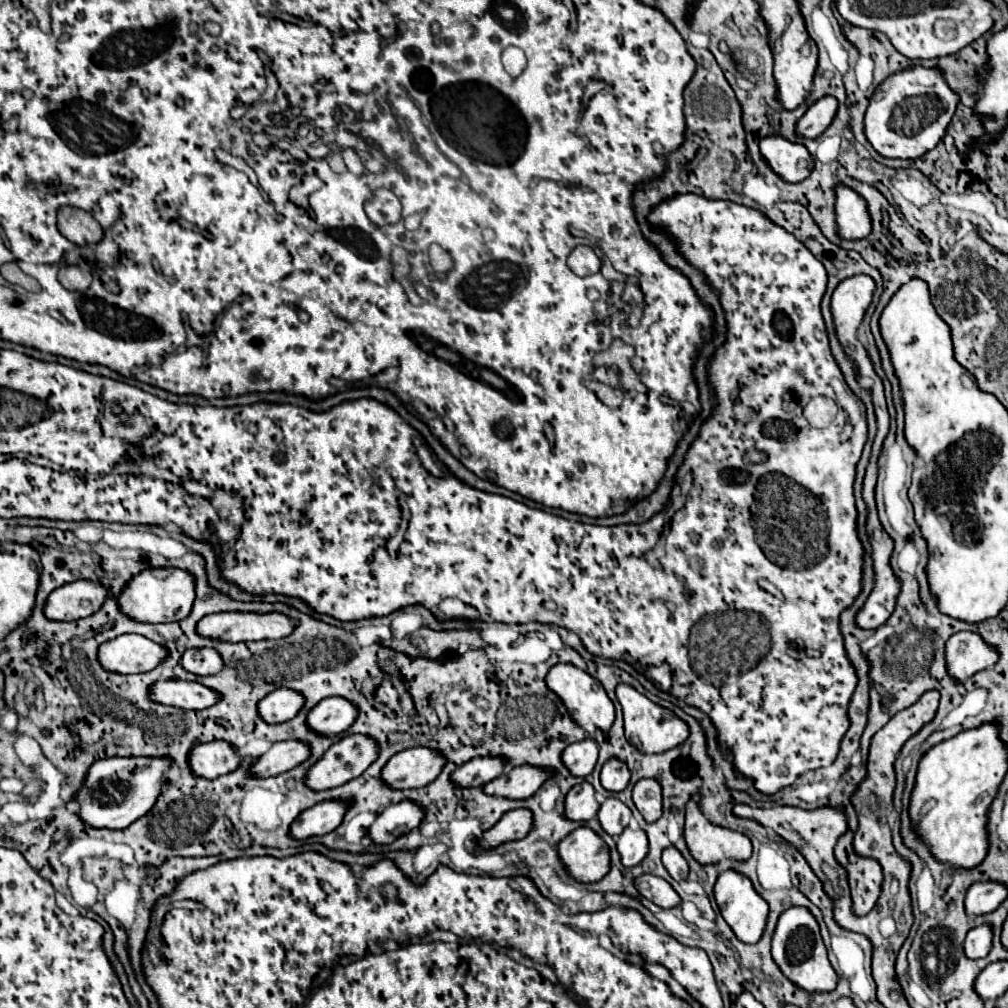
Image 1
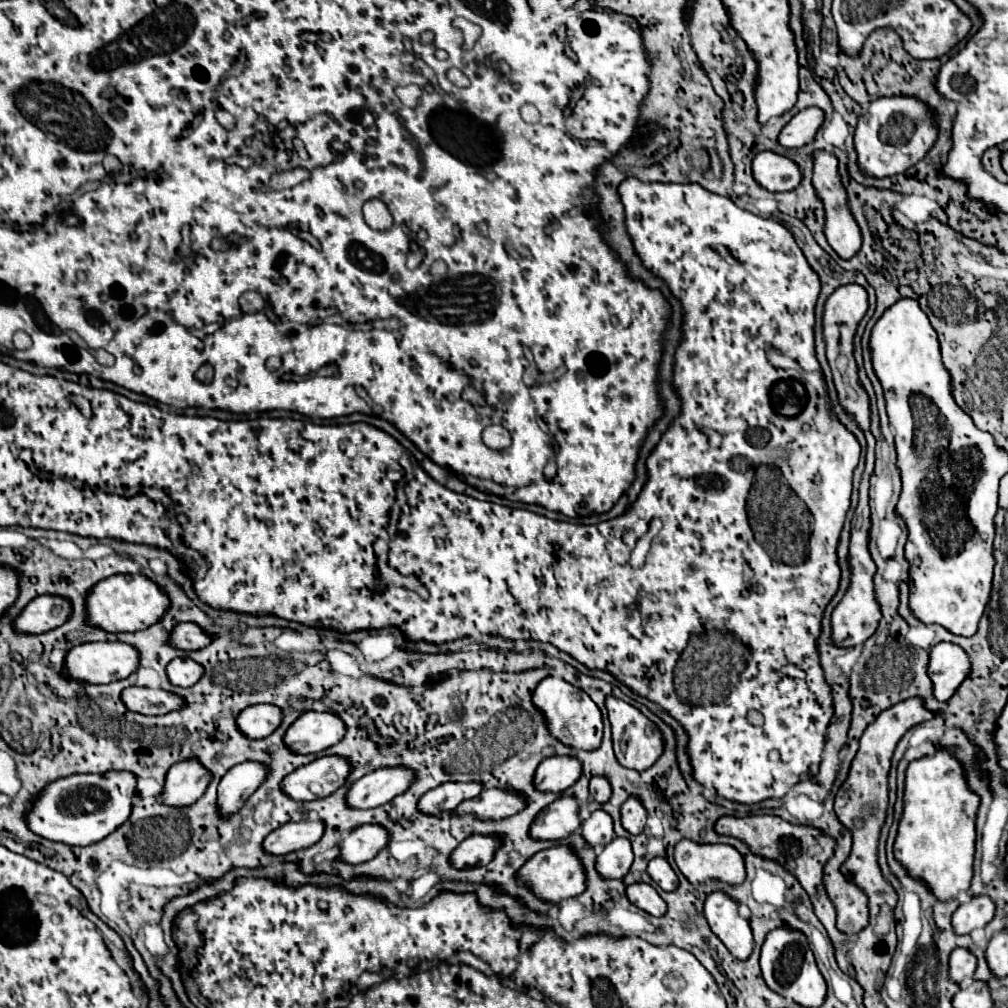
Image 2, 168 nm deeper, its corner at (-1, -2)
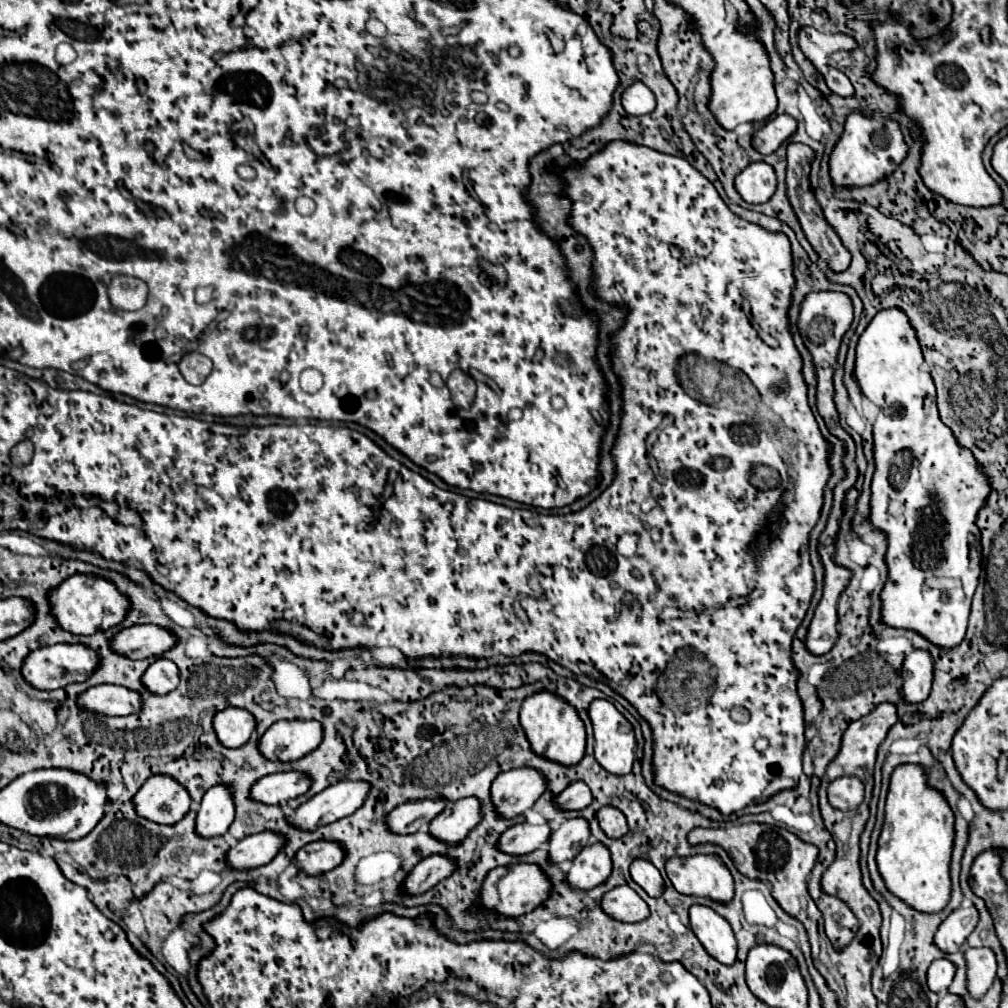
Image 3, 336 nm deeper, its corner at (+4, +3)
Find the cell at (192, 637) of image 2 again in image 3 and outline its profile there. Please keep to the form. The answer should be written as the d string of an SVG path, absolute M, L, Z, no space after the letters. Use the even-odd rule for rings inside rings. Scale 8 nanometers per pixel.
M153 624L123 628L113 636L113 652L121 652L121 656L129 656L131 660L145 660L151 656L159 656L173 648L177 638Z

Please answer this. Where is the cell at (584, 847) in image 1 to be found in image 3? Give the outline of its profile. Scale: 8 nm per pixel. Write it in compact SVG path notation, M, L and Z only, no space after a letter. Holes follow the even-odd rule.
M515 864L515 866L501 866L489 872L481 884L481 892L477 894L477 906L483 906L485 910L493 912L495 916L505 918L517 918L521 914L531 912L539 904L545 902L549 896L549 880L535 864Z

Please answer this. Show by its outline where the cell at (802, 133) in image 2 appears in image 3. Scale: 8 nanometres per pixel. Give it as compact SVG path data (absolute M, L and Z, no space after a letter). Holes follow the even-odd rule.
M783 114L783 116L777 116L773 120L769 120L763 128L755 130L753 134L753 148L761 154L773 154L797 128L797 120Z

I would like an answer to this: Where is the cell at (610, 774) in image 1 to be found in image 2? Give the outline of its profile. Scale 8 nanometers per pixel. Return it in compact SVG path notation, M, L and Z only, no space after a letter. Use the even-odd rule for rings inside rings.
M592 777L590 779L590 795L598 801L598 803L606 803L612 797L612 785L610 781L606 781L606 777Z

